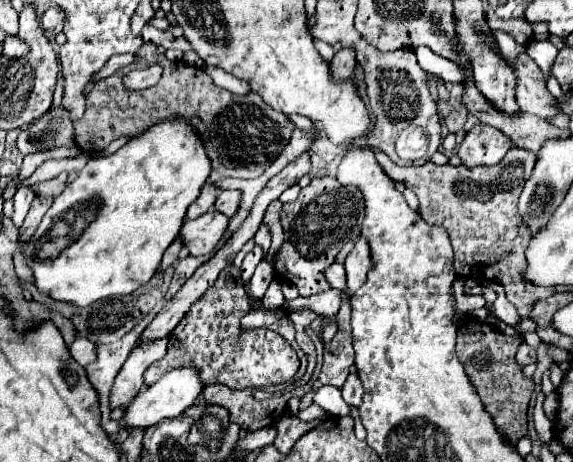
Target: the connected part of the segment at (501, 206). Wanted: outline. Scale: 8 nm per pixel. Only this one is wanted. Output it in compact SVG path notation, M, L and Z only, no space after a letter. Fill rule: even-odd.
M511 146L509 152L505 154L505 158L501 162L497 162L495 166L475 166L475 168L467 168L467 166L451 166L451 164L423 164L423 166L397 166L389 160L389 156L385 156L381 150L371 148L379 166L385 170L385 174L397 184L405 184L405 188L413 190L415 196L419 198L421 204L421 218L427 224L435 224L435 226L443 226L451 238L451 246L455 252L455 260L453 260L453 270L457 274L457 278L475 278L479 282L499 282L505 288L505 296L507 300L519 310L519 314L523 318L531 318L531 310L535 306L535 302L549 298L555 287L535 286L529 282L523 281L521 278L521 270L525 268L525 246L529 244L531 238L531 230L527 224L523 224L523 218L519 214L517 208L517 200L521 194L521 188L525 186L529 174L533 172L533 162L537 160L533 152Z

